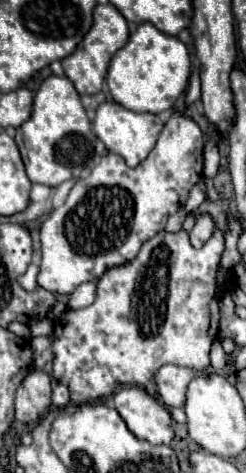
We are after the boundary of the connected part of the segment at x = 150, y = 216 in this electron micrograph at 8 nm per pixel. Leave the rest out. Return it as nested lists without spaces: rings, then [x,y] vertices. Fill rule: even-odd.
[[[175,109],[169,121],[165,123],[157,145],[145,161],[137,167],[127,167],[123,157],[107,153],[99,165],[95,165],[87,175],[79,177],[65,203],[51,211],[51,215],[41,225],[41,267],[37,275],[39,287],[57,293],[69,295],[87,281],[97,281],[105,269],[113,265],[129,263],[137,257],[141,245],[165,229],[169,215],[187,201],[189,189],[201,179],[203,173],[203,133],[199,125],[181,109]]]

